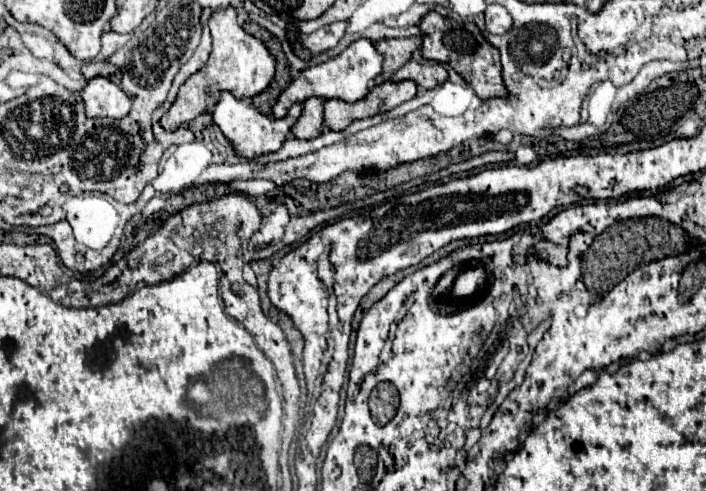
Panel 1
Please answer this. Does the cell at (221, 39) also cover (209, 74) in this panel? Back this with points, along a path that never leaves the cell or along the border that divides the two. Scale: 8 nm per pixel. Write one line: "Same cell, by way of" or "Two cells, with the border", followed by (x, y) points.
Same cell, by way of (219, 57)

